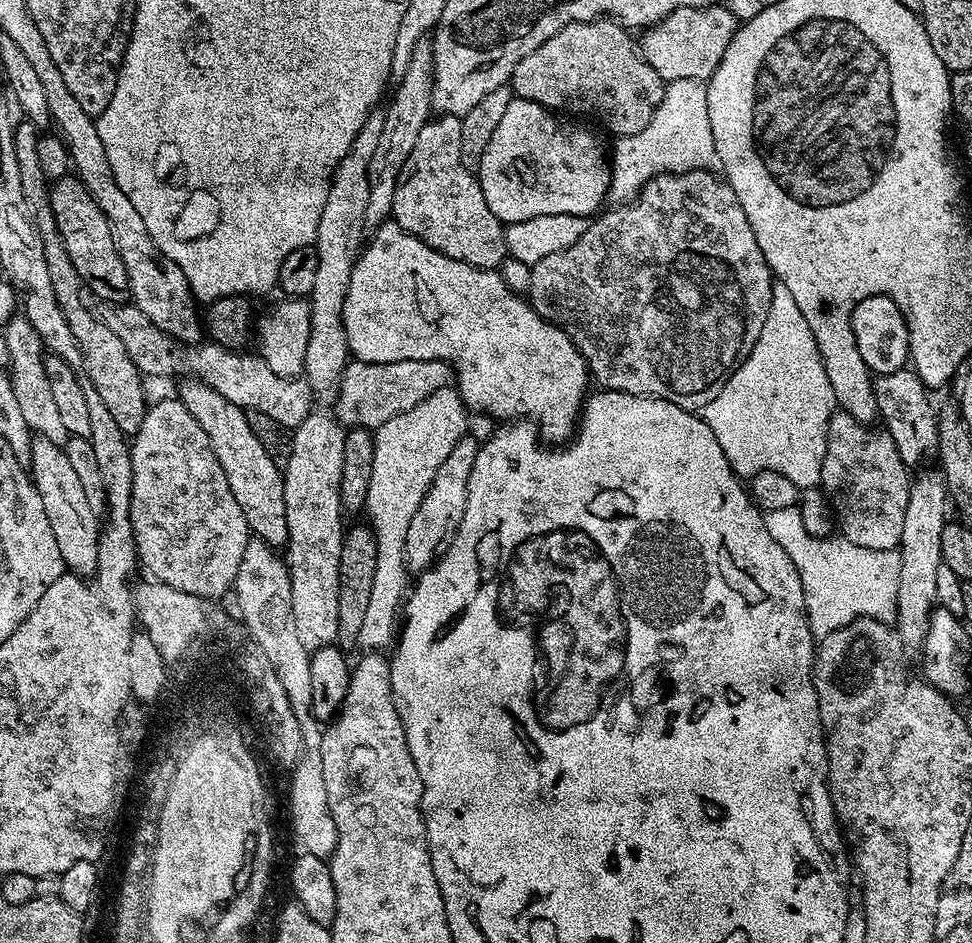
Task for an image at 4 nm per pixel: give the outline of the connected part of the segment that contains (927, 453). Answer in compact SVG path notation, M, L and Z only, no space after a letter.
M908 366L894 370L894 374L882 374L872 380L872 400L876 404L879 423L890 434L890 438L894 438L894 446L898 446L898 458L902 458L909 470L919 469L919 464L931 456L933 459L940 448L941 421L936 420L936 412L928 396L929 389Z

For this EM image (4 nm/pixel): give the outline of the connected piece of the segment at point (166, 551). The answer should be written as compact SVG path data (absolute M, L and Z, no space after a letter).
M179 398L160 400L149 407L142 418L142 426L131 437L132 493L130 494L130 522L132 540L142 568L163 584L174 586L191 596L209 598L224 596L233 591L238 566L242 566L242 554L250 539L248 523L242 514L242 506L234 502L230 494L230 482L214 458L214 450L208 444L206 434L198 422L186 410Z

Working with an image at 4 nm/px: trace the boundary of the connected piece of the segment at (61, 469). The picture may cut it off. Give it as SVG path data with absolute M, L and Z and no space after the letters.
M36 436L30 450L30 475L32 485L38 490L38 498L42 498L42 510L46 510L46 519L50 521L50 530L54 530L54 542L58 542L58 554L62 554L65 569L78 576L91 577L98 566L102 520L98 513L90 510L90 501L86 499L86 490L82 490L82 481L78 479L78 473L74 471L74 466L70 466L70 458L66 458L63 447L46 438Z

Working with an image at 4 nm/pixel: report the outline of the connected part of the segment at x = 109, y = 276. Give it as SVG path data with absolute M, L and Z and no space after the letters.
M72 174L55 181L50 188L50 206L54 222L62 234L66 254L70 254L70 262L74 262L74 270L78 270L80 275L80 283L91 295L93 292L98 299L105 300L105 305L125 303L129 299L126 266L118 254L114 238L110 236L110 222L106 222L106 214L98 210L98 202L90 198L84 183Z

